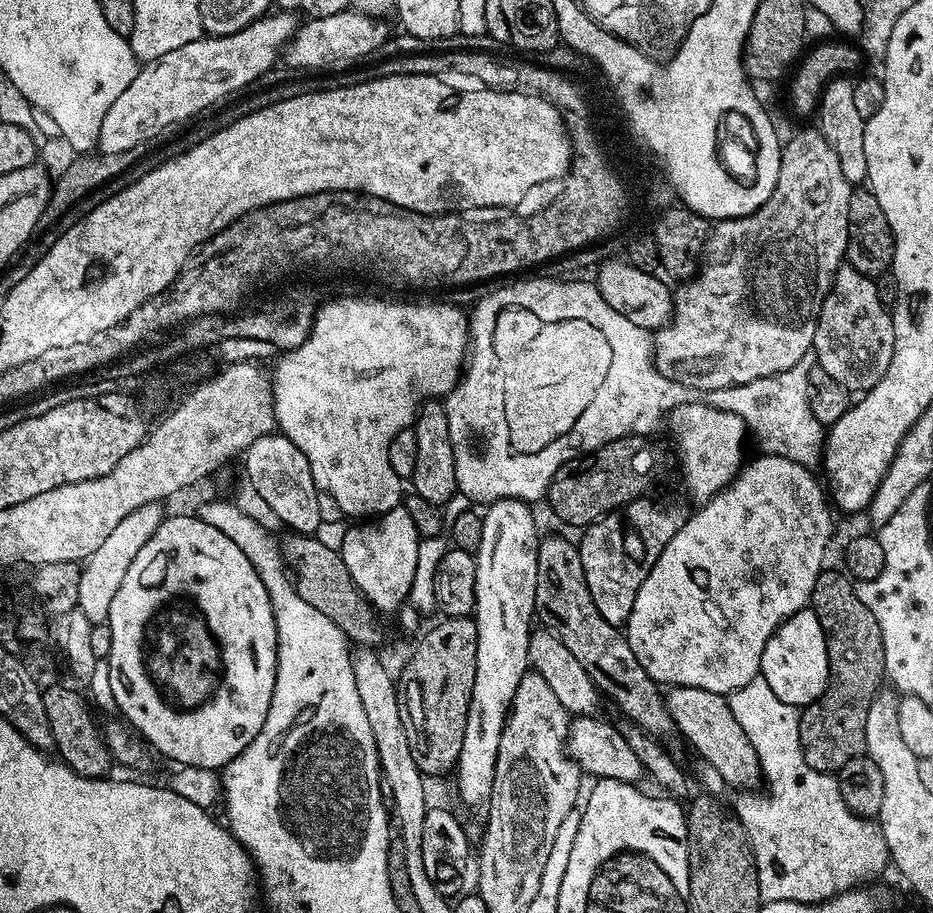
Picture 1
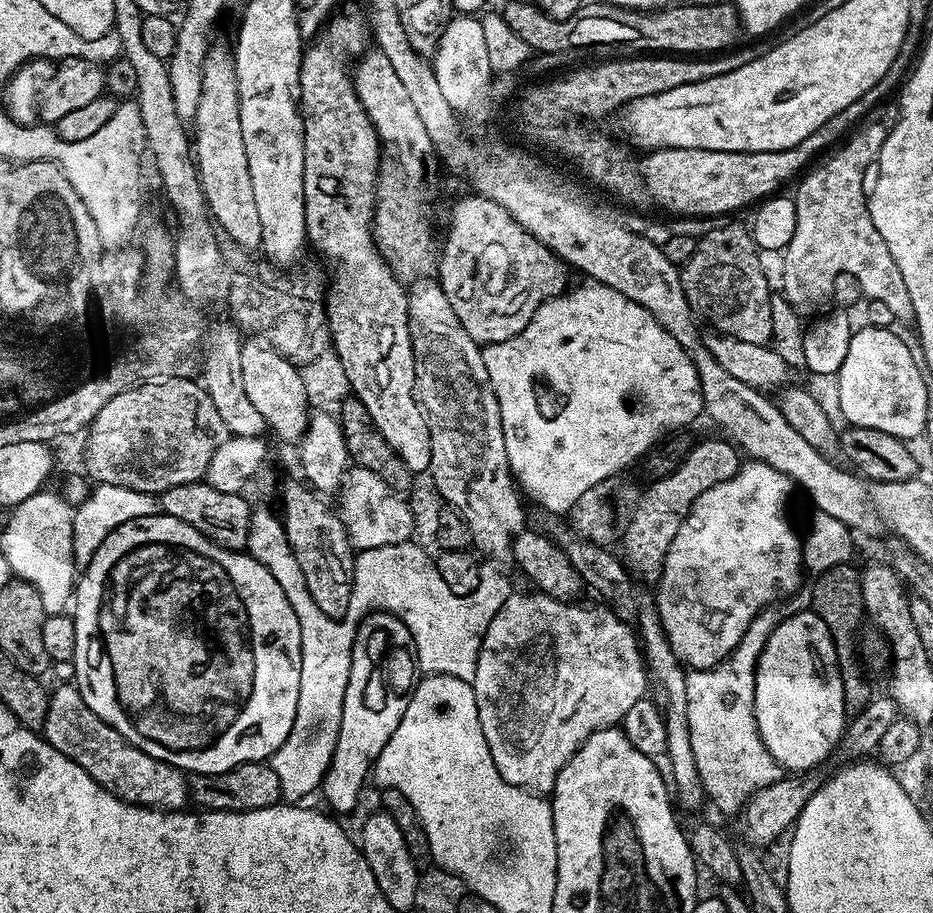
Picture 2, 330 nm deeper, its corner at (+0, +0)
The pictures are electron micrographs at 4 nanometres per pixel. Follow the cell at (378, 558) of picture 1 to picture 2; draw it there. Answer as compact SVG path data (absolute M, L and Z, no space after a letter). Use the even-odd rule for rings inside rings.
M369 612L356 628L349 681L346 682L345 698L342 702L341 726L337 734L337 744L333 748L332 761L322 783L324 800L333 813L355 810L356 803L360 800L360 791L364 788L364 779L369 779L373 764L386 742L390 741L394 730L398 729L417 683L418 649L408 627L389 612Z

